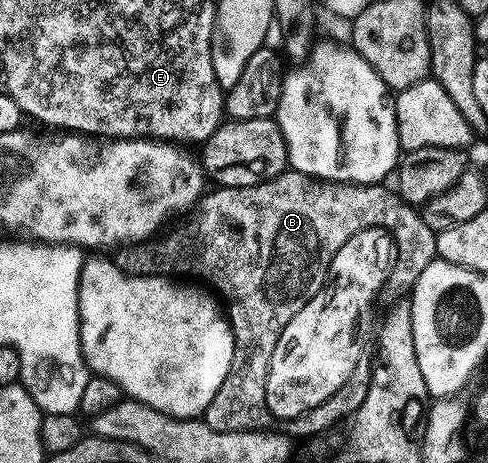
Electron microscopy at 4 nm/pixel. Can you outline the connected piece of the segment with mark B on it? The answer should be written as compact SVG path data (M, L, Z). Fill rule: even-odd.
M285 171L281 175L277 175L271 181L262 181L261 183L257 183L253 187L243 187L242 189L225 189L222 187L212 188L212 193L207 193L198 198L197 204L190 210L189 215L191 217L184 216L182 220L183 222L180 225L175 225L172 227L168 233L160 232L158 235L160 237L155 237L152 241L143 241L147 239L135 239L130 243L123 243L118 246L114 250L113 260L115 262L115 266L119 268L123 273L128 273L131 277L153 277L156 275L183 275L179 273L192 273L195 277L204 277L205 280L208 281L206 284L208 286L216 285L217 288L220 289L221 292L224 293L225 296L228 297L227 305L225 301L225 313L229 318L231 323L231 334L233 335L233 339L235 340L235 354L233 355L233 359L231 360L231 366L229 367L229 371L225 375L225 383L221 383L221 387L217 391L217 395L213 395L213 399L209 403L209 407L207 408L207 412L205 414L205 420L209 427L213 427L213 431L217 431L218 433L250 433L252 431L267 431L272 428L271 424L276 424L277 419L272 413L269 411L269 407L267 406L267 376L269 375L269 367L271 366L271 360L273 359L273 351L277 347L277 339L281 339L281 331L285 328L285 326L289 323L289 319L293 319L293 315L297 315L297 311L301 311L301 307L305 307L305 303L309 303L309 299L313 297L313 295L317 295L317 291L321 291L321 287L327 282L327 272L329 271L329 267L333 263L333 255L337 255L337 251L341 251L341 243L345 243L345 239L353 239L353 235L357 235L357 231L361 231L362 229L368 229L369 227L377 227L378 229L388 230L392 237L395 238L395 247L396 250L400 254L403 253L407 256L407 277L408 282L415 282L417 278L421 275L421 271L425 271L425 267L429 267L429 263L431 261L436 260L437 254L435 252L435 235L436 230L430 229L425 223L425 219L423 218L422 212L416 206L407 204L406 201L403 200L402 197L399 196L398 192L393 192L386 190L385 187L381 183L376 183L374 185L354 185L352 181L323 181L320 177L310 177L309 175L305 175L304 173L297 173L294 171Z

